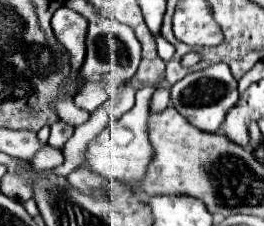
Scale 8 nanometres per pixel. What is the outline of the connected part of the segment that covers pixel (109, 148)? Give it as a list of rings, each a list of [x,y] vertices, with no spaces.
[[[142,87],[136,97],[136,105],[124,113],[118,121],[110,123],[100,137],[90,141],[82,167],[90,169],[96,175],[116,179],[116,181],[138,181],[142,173],[146,173],[146,165],[150,163],[150,141],[146,141],[146,117],[150,113],[150,101],[154,95],[154,87]]]

